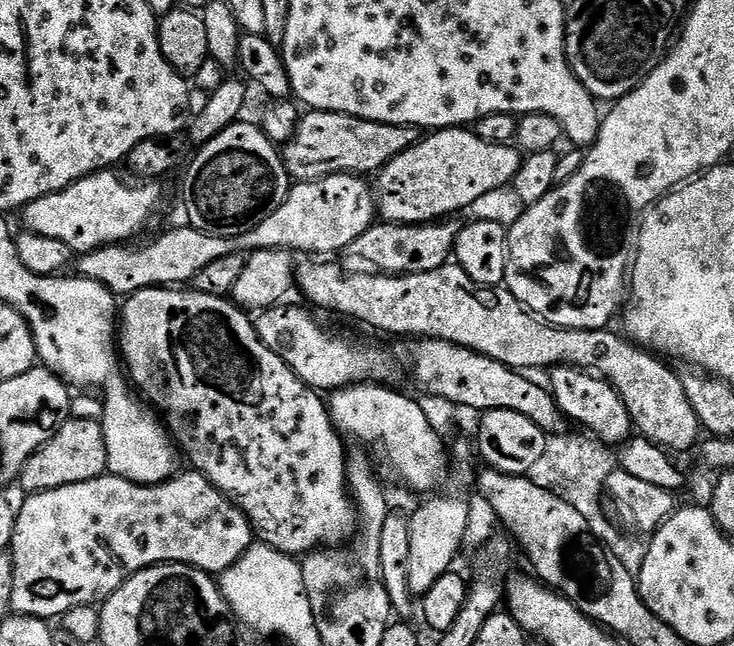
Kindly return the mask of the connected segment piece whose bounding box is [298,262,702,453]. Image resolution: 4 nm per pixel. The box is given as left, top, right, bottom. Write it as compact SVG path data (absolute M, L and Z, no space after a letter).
M455 262L444 264L438 270L426 270L422 274L405 276L389 276L375 270L364 271L368 272L343 272L336 264L304 264L301 268L299 265L298 288L304 291L304 296L310 303L317 304L320 308L329 308L332 312L341 312L344 316L353 316L354 319L361 320L362 323L369 324L380 332L393 332L396 336L404 336L403 338L454 342L458 346L494 358L508 368L548 370L553 366L571 366L591 370L603 376L614 386L614 390L618 390L622 402L626 402L626 410L632 419L633 429L641 437L673 453L697 447L702 429L690 406L690 398L686 398L683 379L679 375L675 376L663 364L665 361L659 355L625 338L619 331L612 332L613 330L608 328L574 330L547 324L539 316L529 312L523 304L519 304L507 287L486 288L483 284L475 284L466 274L466 270L462 270Z

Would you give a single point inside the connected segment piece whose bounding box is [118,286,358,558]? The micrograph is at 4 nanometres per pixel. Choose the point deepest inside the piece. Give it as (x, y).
(265, 440)

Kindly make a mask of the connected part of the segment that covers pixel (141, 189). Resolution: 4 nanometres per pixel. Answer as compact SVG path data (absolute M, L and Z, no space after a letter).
M97 170L91 176L84 176L70 187L63 188L61 192L24 205L23 227L46 238L58 238L58 242L66 242L66 246L70 246L76 254L131 241L128 239L143 228L144 222L159 206L161 185L156 182L127 184L114 173L112 170Z

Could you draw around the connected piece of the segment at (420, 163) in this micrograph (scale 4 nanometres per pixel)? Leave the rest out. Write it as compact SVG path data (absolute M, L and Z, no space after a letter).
M464 126L441 128L380 169L374 180L376 207L385 221L394 224L436 222L499 188L507 189L518 174L521 159L520 149L512 144L482 142L475 131Z

